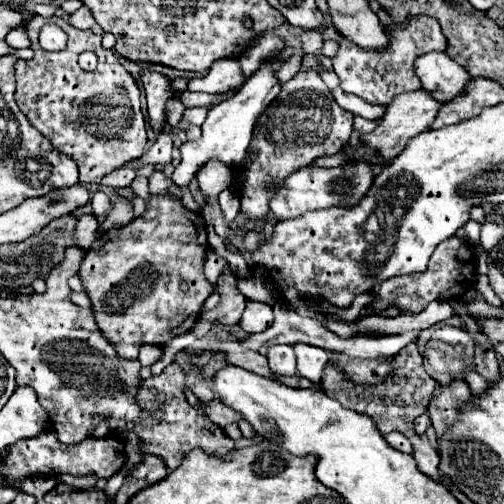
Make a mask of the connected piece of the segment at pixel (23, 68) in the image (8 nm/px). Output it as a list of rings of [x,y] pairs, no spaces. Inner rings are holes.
[[[33,14],[27,20],[25,30],[29,34],[31,48],[33,48],[35,56],[31,60],[17,60],[17,64],[15,64],[15,78],[17,78],[15,102],[17,102],[19,110],[29,118],[29,122],[45,138],[49,138],[49,142],[59,152],[67,154],[69,158],[73,158],[77,162],[79,176],[99,172],[99,158],[141,156],[145,150],[145,142],[147,142],[145,122],[143,122],[143,112],[139,106],[139,94],[135,94],[133,100],[129,96],[129,88],[137,88],[137,84],[135,84],[133,76],[129,72],[125,72],[123,66],[119,66],[119,68],[115,66],[115,88],[125,88],[125,96],[127,96],[125,106],[107,106],[107,104],[89,104],[89,102],[79,106],[79,88],[91,88],[93,80],[91,80],[91,74],[79,66],[77,56],[85,50],[93,50],[101,58],[105,56],[105,58],[115,60],[113,50],[105,50],[101,46],[101,36],[93,34],[91,30],[73,28],[69,22],[65,22],[59,16],[43,18],[39,14]],[[49,22],[63,28],[69,36],[67,48],[61,52],[45,52],[37,44],[37,36],[39,36],[41,26],[45,26]],[[91,118],[101,118],[101,122],[95,120],[95,124],[93,124]],[[107,118],[113,118],[113,122],[107,122]],[[115,118],[125,118],[127,122],[117,122]]]

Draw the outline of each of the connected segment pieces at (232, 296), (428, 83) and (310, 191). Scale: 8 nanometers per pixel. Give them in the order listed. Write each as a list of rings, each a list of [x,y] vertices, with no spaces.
[[[221,274],[217,280],[217,292],[221,296],[219,304],[213,310],[205,310],[199,314],[199,320],[193,328],[193,334],[197,338],[205,336],[215,322],[237,324],[241,320],[247,298],[237,288],[237,276],[235,274]]]
[[[429,52],[423,54],[415,60],[415,74],[419,74],[419,80],[423,84],[423,88],[427,88],[429,92],[435,94],[437,100],[449,102],[453,96],[457,96],[461,90],[465,90],[467,80],[471,78],[459,64],[455,64],[455,60],[451,60],[445,52]]]
[[[359,160],[359,162],[349,162],[337,168],[319,168],[319,166],[307,166],[291,176],[279,186],[279,192],[271,200],[271,212],[275,212],[277,220],[287,220],[287,218],[299,218],[305,212],[311,210],[321,210],[321,208],[355,208],[369,192],[373,184],[373,170],[371,162]]]

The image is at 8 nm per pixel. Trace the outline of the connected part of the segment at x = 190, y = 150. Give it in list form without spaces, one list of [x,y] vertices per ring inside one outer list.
[[[283,50],[273,52],[269,58],[265,58],[259,66],[257,72],[253,72],[247,82],[241,86],[241,90],[235,92],[235,96],[211,106],[207,110],[207,118],[203,122],[203,138],[197,142],[183,142],[181,146],[181,164],[175,168],[175,172],[171,174],[171,180],[181,186],[182,204],[189,210],[197,212],[199,205],[191,197],[188,190],[189,180],[197,174],[197,170],[209,162],[211,158],[217,158],[221,162],[225,162],[231,168],[237,168],[243,164],[245,160],[245,150],[251,142],[251,134],[253,134],[253,126],[257,122],[257,118],[261,116],[261,112],[279,96],[281,92],[281,82],[275,76],[275,62],[281,62],[281,54]]]

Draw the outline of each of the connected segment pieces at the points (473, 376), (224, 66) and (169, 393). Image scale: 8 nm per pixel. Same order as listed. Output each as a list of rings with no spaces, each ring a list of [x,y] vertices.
[[[471,372],[465,380],[467,380],[467,384],[469,384],[469,388],[471,388],[471,392],[473,392],[475,396],[485,394],[485,390],[487,390],[487,380],[485,380],[481,374]]]
[[[219,60],[215,62],[209,72],[201,78],[191,78],[187,82],[187,90],[191,92],[227,92],[233,88],[239,88],[243,84],[245,76],[241,70],[239,60]]]
[[[171,362],[159,376],[151,376],[147,380],[143,380],[143,388],[139,390],[139,402],[143,404],[143,408],[147,410],[155,410],[161,408],[163,420],[159,422],[159,426],[155,428],[135,428],[135,434],[139,436],[139,440],[143,442],[143,452],[147,454],[157,454],[165,460],[167,468],[175,470],[183,458],[187,456],[187,452],[201,448],[207,454],[213,456],[225,456],[227,452],[233,450],[235,442],[213,422],[207,422],[205,416],[201,416],[185,398],[183,392],[185,386],[185,372],[177,362]]]

